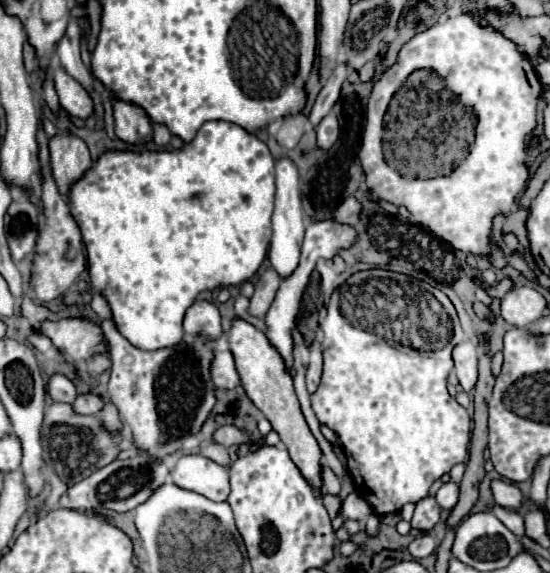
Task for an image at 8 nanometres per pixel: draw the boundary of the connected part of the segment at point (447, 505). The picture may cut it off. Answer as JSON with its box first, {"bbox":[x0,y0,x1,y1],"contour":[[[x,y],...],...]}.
{"bbox":[437,481,459,509],"contour":[[[447,481],[441,485],[441,489],[437,491],[437,503],[443,507],[443,509],[453,509],[457,499],[459,499],[459,485],[453,483],[453,481]]]}

